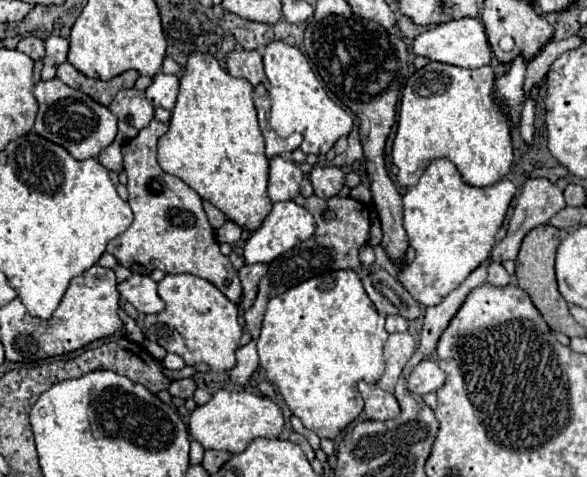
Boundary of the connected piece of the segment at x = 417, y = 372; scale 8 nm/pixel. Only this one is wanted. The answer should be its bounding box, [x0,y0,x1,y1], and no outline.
[408,358,444,396]

